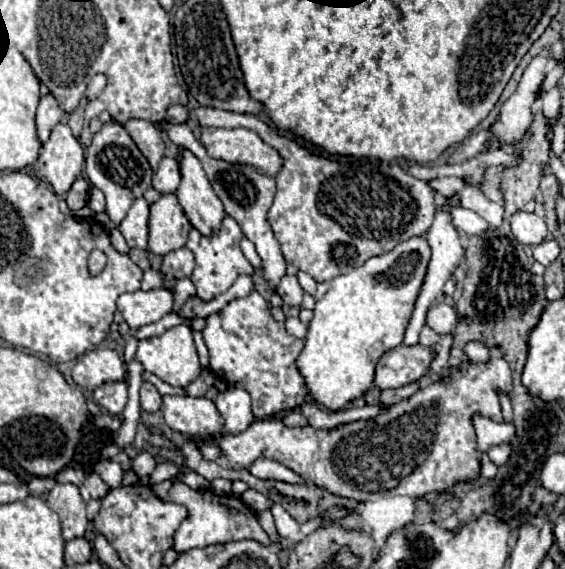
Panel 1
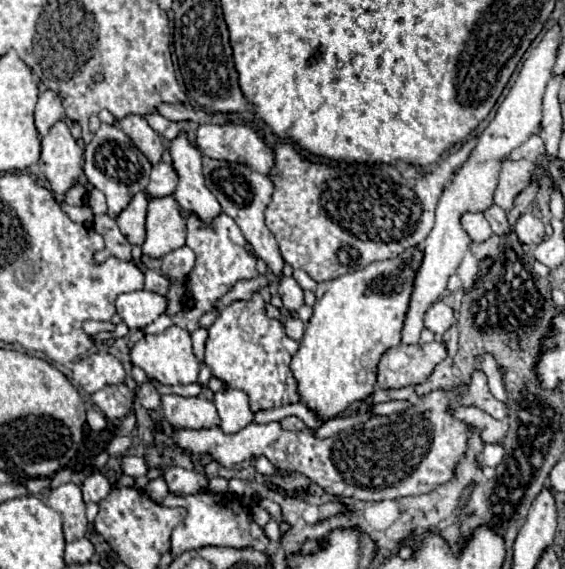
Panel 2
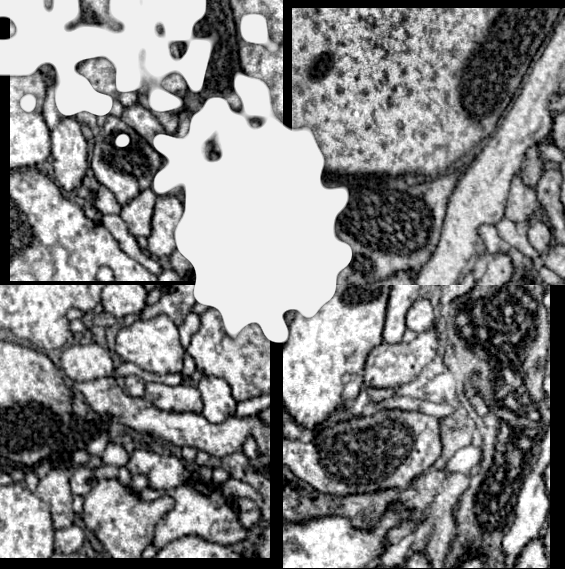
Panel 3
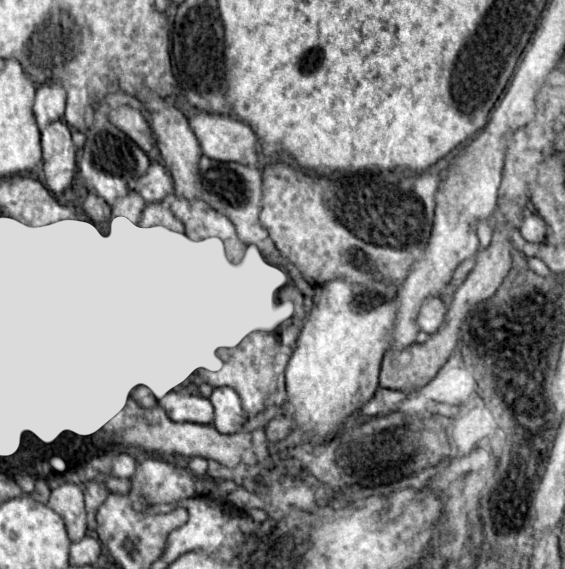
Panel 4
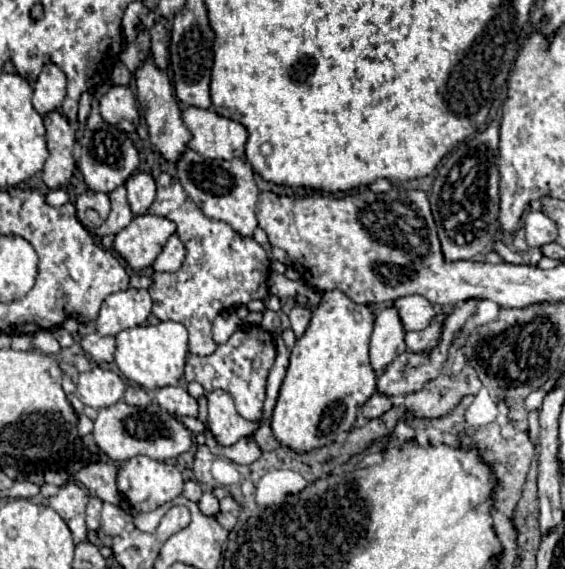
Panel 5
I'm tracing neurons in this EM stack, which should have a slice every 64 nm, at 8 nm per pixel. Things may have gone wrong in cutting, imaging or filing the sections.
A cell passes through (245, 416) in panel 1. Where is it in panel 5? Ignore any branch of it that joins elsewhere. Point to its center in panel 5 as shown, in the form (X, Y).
(227, 426)

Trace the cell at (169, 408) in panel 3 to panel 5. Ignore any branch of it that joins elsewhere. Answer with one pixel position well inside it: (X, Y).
(177, 402)

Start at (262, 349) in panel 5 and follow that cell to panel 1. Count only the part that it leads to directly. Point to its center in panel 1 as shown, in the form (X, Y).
(249, 350)

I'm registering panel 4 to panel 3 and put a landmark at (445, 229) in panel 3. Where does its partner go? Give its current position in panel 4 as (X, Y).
(436, 221)

